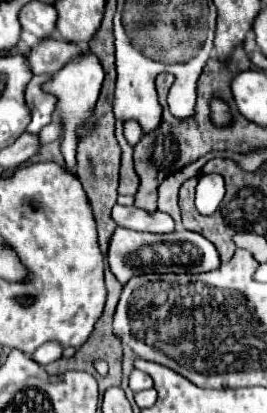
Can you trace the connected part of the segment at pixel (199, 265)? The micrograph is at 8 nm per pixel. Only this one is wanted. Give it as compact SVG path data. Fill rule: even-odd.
M115 228L109 250L107 250L107 264L113 272L113 276L125 284L129 278L145 272L187 272L187 274L199 274L209 272L219 266L219 254L215 246L203 238L197 232L191 230L175 230L171 234L145 234L135 232L127 228Z

